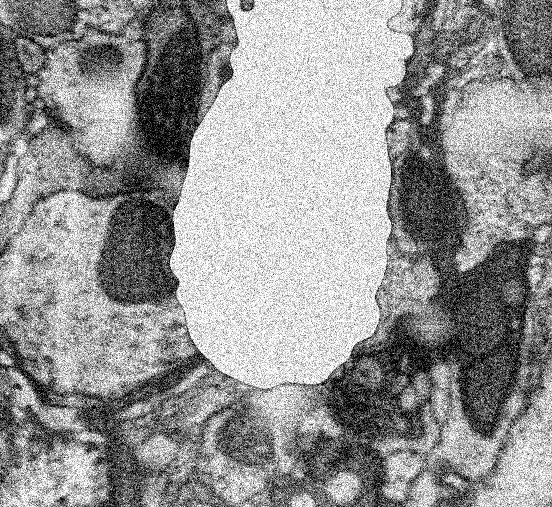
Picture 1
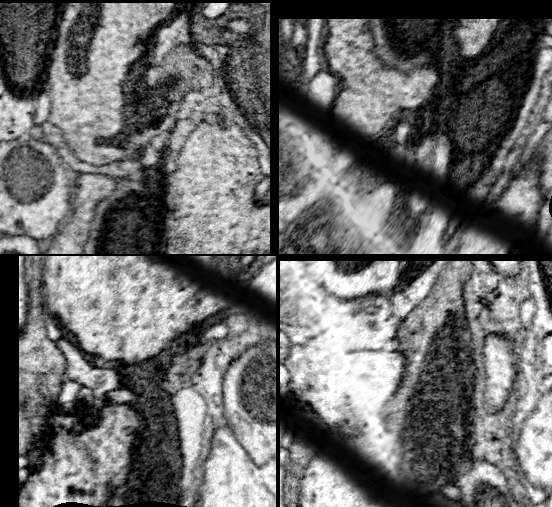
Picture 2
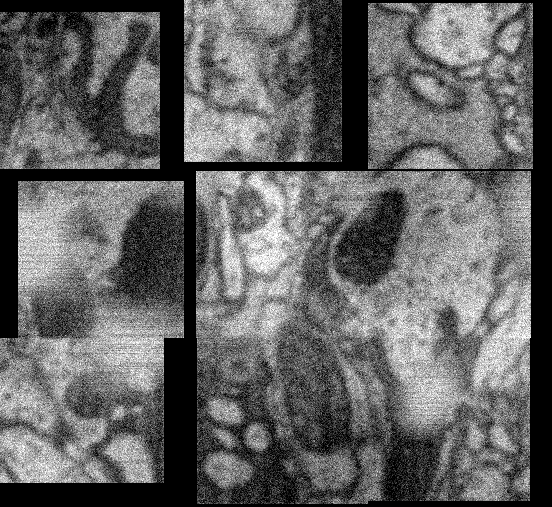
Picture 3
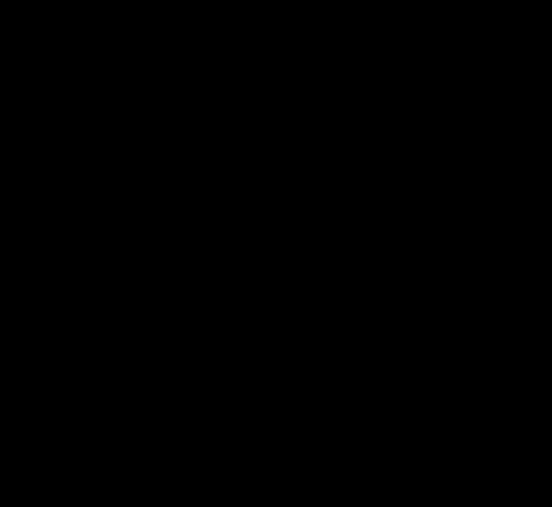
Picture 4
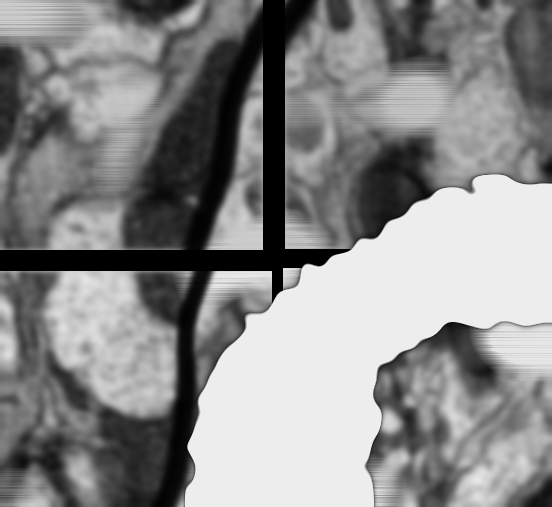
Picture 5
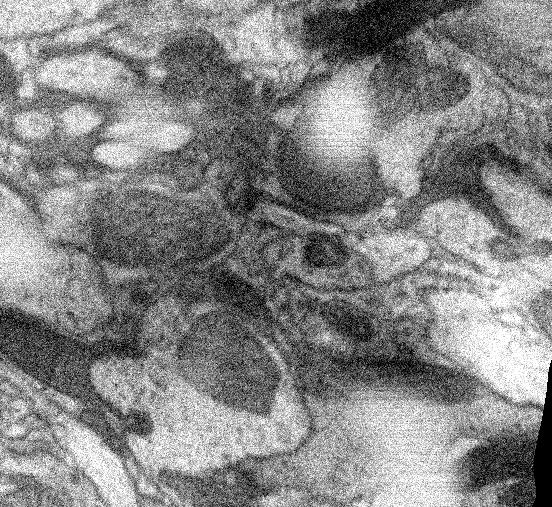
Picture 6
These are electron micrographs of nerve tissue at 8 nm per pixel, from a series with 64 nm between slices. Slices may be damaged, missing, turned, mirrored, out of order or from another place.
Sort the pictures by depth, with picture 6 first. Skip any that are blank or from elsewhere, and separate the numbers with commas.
6, 3, 5, 2, 1

